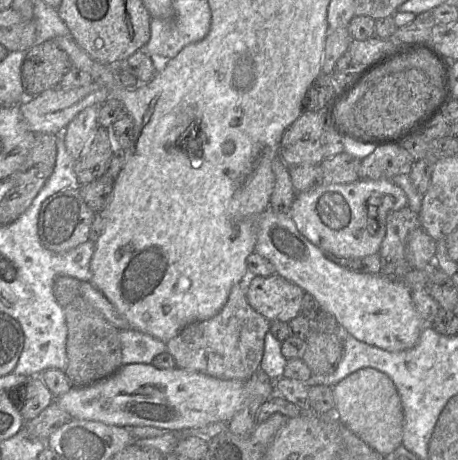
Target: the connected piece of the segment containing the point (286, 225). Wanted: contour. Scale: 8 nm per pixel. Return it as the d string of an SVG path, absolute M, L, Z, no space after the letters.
M267 208L254 220L257 231L255 252L274 265L276 274L311 294L317 305L332 314L349 334L390 352L407 350L417 344L426 323L416 311L407 286L382 274L353 272L339 266L298 231L289 214Z

